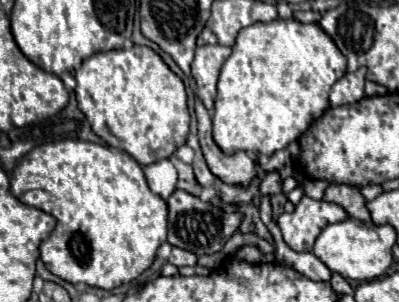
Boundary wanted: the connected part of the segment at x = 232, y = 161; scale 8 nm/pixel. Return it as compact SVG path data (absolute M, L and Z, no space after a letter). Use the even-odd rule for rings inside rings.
M196 98L196 114L198 114L198 138L210 172L216 178L224 180L224 184L244 186L244 188L250 186L252 180L258 176L256 160L246 152L224 156L224 152L220 152L220 148L212 140L212 120L208 116L208 110L198 98Z

